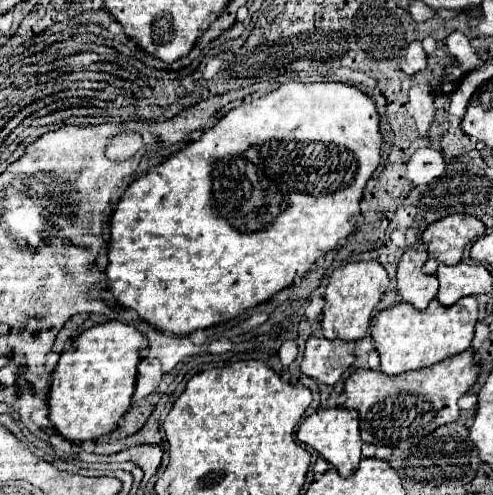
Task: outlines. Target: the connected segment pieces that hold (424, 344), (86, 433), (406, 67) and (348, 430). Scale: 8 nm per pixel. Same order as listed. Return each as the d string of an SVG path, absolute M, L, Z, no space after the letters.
M467 296L457 300L453 306L443 306L435 298L425 310L415 310L407 302L399 302L393 308L381 310L373 316L369 332L373 346L381 356L381 372L393 376L409 370L433 366L445 358L465 352L471 346L477 324L477 300Z
M111 320L105 324L97 324L83 334L79 334L71 348L65 350L57 362L57 368L53 372L53 382L49 390L49 420L53 428L69 442L81 444L81 442L93 442L105 434L109 434L121 416L127 412L131 404L131 396L135 390L135 378L137 378L137 364L141 360L141 350L147 348L147 338L135 330L129 324Z
M413 42L407 50L407 56L401 60L401 70L411 76L411 74L423 70L425 66L427 66L427 56L421 48L421 42Z
M341 406L319 408L315 414L311 414L309 418L303 420L303 424L297 430L297 438L303 444L315 448L329 464L333 464L339 470L339 474L343 478L351 476L359 466L363 440L359 436L359 416L353 410L347 410L347 408L341 408Z

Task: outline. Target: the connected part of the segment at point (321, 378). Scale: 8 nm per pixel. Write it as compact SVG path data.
M311 336L307 340L301 372L323 384L335 384L341 374L355 362L355 354L347 350L343 340L327 340L325 336Z

